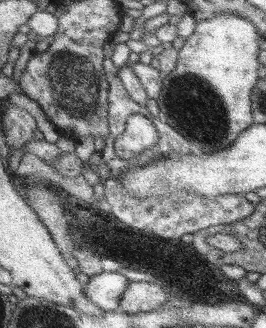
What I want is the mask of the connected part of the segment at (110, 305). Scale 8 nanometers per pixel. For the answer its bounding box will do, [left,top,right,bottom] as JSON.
[84,271,130,312]

